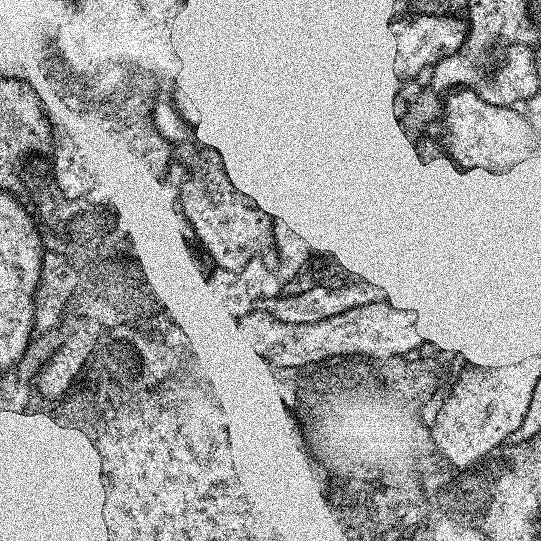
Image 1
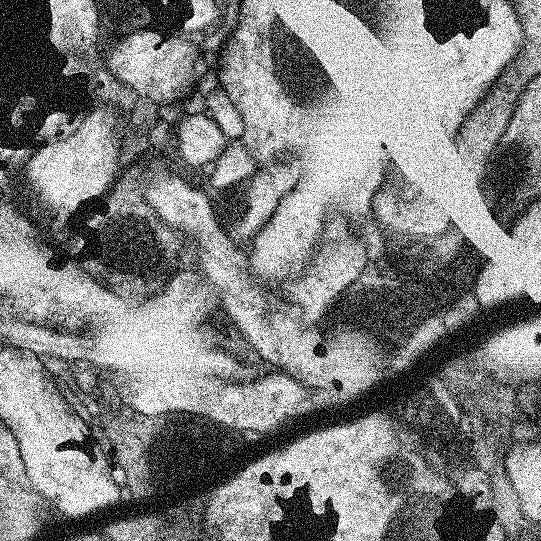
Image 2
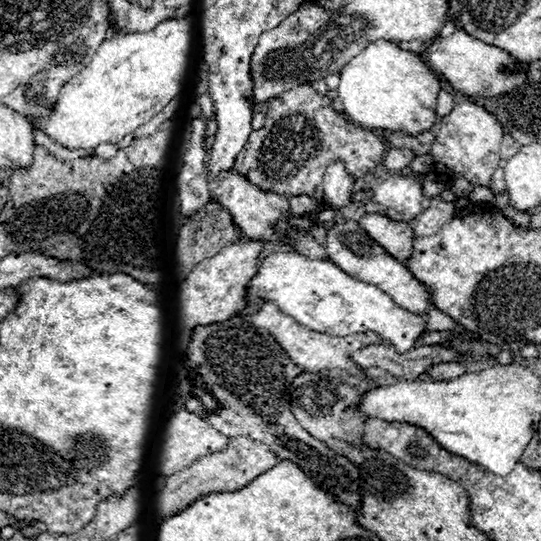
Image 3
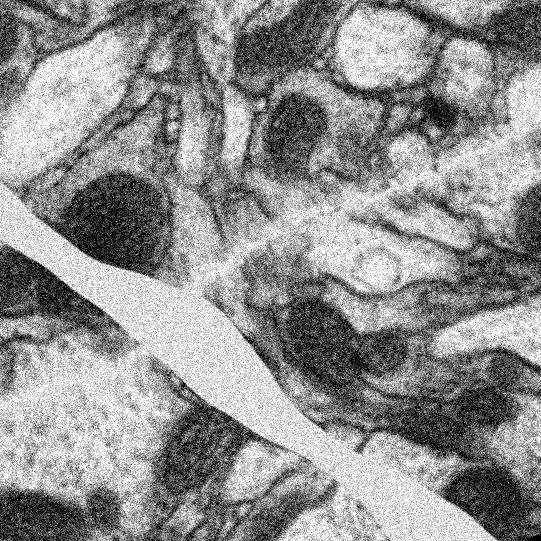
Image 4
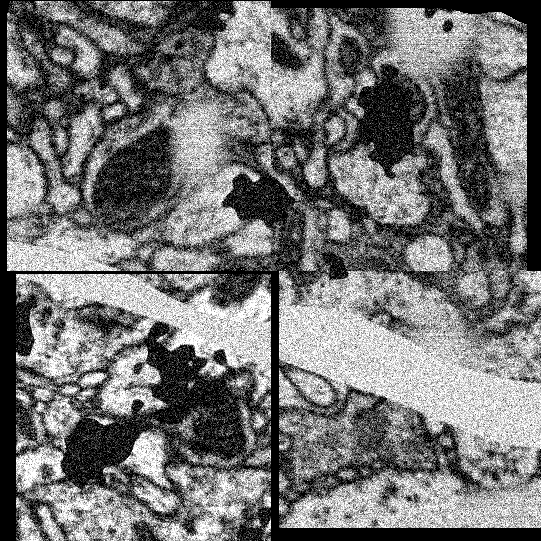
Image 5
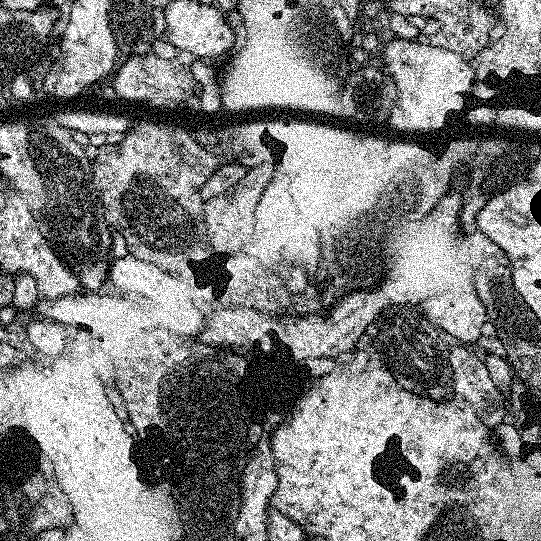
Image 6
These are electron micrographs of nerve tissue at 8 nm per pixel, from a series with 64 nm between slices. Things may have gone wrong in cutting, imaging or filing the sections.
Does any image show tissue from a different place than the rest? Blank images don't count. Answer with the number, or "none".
5

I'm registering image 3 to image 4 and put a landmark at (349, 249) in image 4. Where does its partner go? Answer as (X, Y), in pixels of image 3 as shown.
(301, 284)

